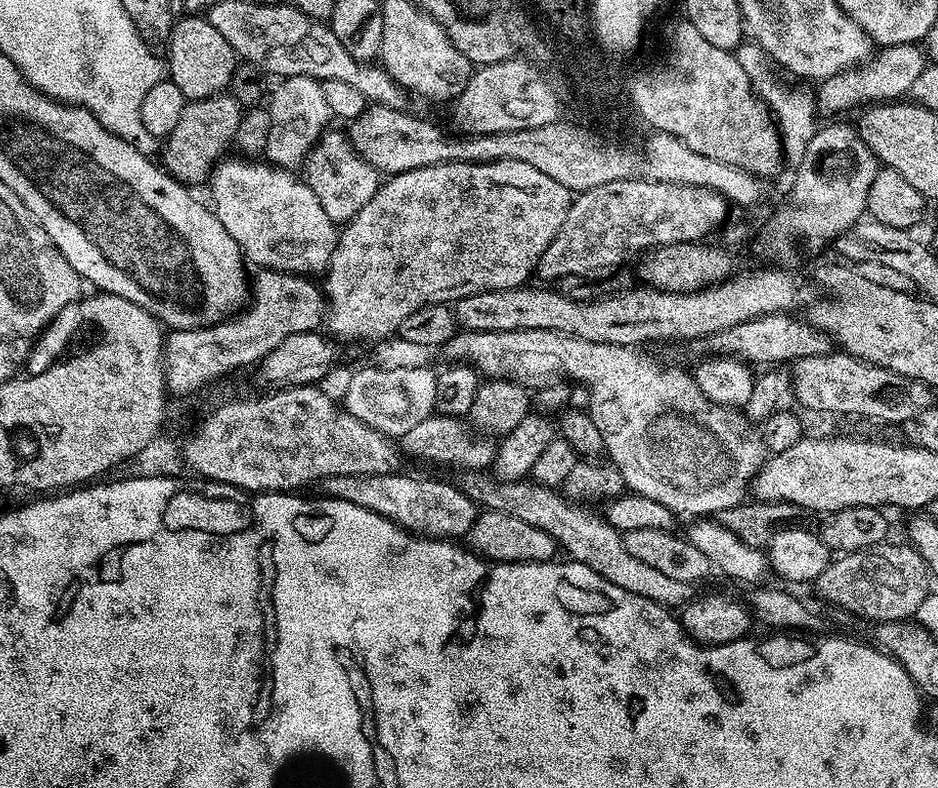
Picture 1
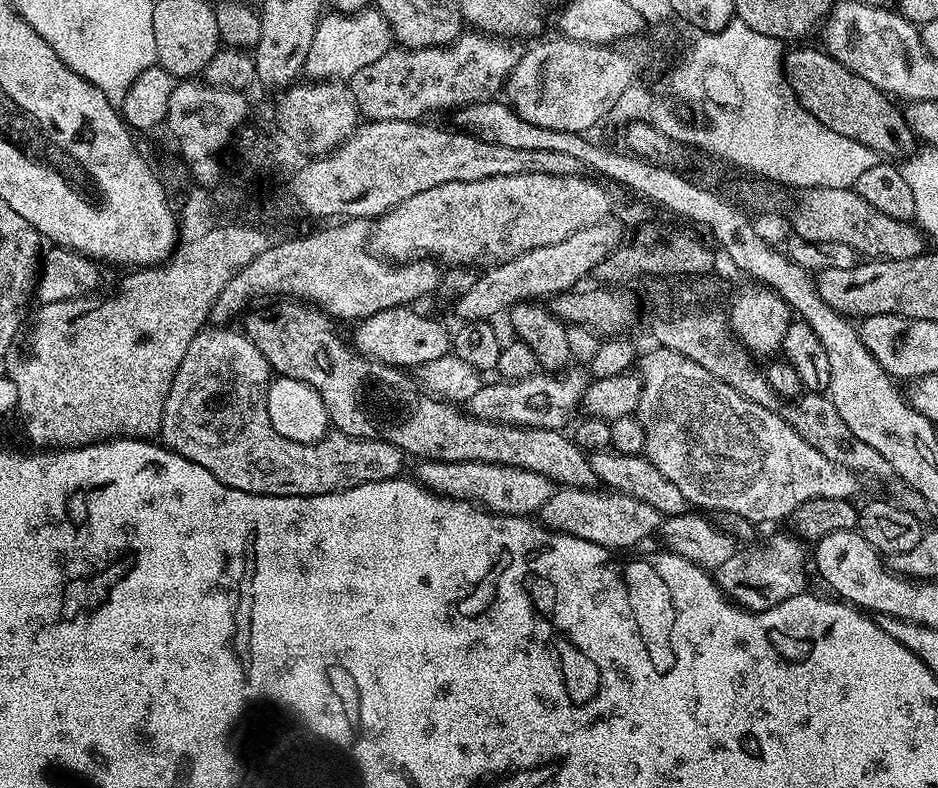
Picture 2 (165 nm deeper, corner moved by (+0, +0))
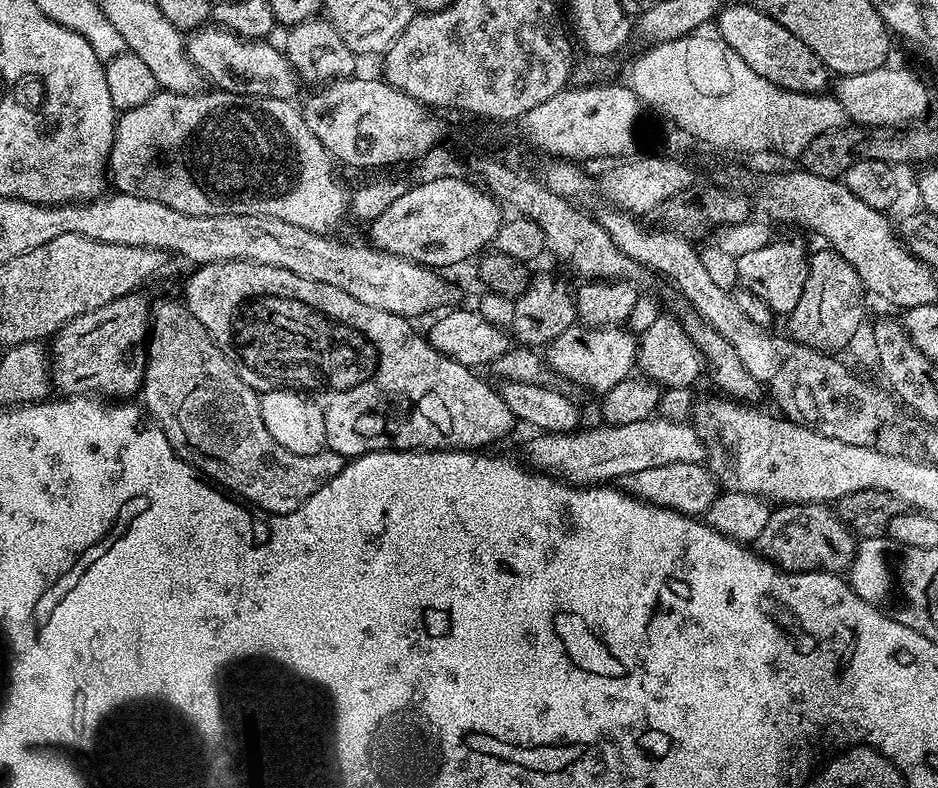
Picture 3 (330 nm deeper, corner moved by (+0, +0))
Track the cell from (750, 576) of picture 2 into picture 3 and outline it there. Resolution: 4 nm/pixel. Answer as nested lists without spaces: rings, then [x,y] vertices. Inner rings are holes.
[[[827,503],[781,504],[773,507],[770,522],[766,522],[762,534],[758,534],[758,538],[754,541],[754,548],[765,560],[771,560],[776,567],[783,568],[786,572],[821,571],[844,574],[854,562],[857,543],[856,533],[843,524],[835,507],[829,506]]]

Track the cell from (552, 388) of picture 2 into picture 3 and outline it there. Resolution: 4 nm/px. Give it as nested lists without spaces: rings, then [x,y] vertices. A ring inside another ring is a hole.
[[[574,326],[566,334],[558,334],[554,342],[547,345],[546,364],[572,384],[581,384],[595,394],[608,392],[618,382],[629,379],[636,368],[638,340],[627,327],[589,328]]]

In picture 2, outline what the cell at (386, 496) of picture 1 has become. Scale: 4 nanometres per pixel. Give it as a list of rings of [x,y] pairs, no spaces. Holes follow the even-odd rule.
[[[420,460],[417,463],[414,479],[416,483],[423,484],[431,492],[440,496],[448,496],[451,500],[469,500],[481,509],[487,510],[497,516],[528,516],[539,513],[540,508],[550,502],[554,485],[550,478],[538,474],[534,470],[515,468],[505,464],[483,464],[477,460]]]

